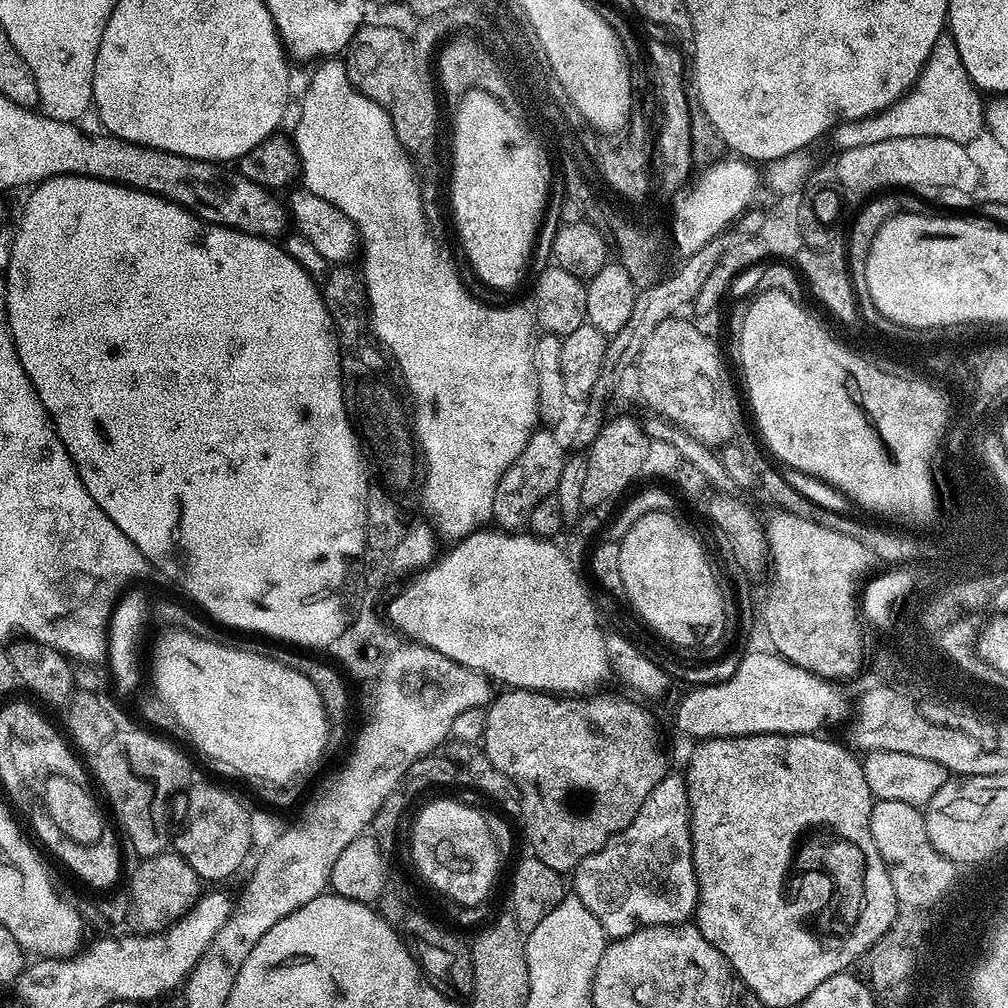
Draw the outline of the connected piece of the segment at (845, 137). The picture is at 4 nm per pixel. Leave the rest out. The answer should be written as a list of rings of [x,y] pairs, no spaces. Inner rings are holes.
[[[945,34],[934,42],[934,50],[930,50],[930,58],[924,64],[919,79],[892,107],[877,112],[875,116],[867,116],[865,120],[836,125],[837,149],[869,146],[892,138],[910,138],[911,135],[950,138],[953,142],[967,145],[986,128],[986,104],[980,99],[982,93],[972,83],[970,74],[966,74],[962,54],[958,54],[954,38]]]

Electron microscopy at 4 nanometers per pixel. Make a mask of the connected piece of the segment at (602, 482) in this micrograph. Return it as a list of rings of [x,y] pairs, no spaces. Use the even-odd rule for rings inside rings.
[[[620,416],[612,421],[609,419],[586,452],[589,466],[581,496],[583,507],[588,510],[596,508],[622,495],[636,479],[640,480],[649,443],[649,436],[643,427],[639,423],[635,424],[630,417]]]

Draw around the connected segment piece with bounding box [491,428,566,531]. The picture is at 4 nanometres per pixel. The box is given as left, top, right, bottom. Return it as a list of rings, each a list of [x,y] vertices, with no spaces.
[[[538,428],[532,433],[526,447],[515,462],[507,468],[506,474],[499,480],[498,488],[495,490],[494,503],[491,507],[492,517],[503,531],[523,529],[528,523],[534,506],[542,498],[555,493],[565,457],[565,450],[562,450],[561,444],[552,433],[543,428]]]

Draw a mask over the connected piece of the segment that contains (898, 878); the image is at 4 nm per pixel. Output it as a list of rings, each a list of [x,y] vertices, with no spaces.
[[[876,800],[872,806],[870,814],[870,834],[874,840],[876,847],[875,854],[888,868],[890,874],[890,882],[894,882],[894,894],[904,897],[909,903],[922,904],[929,900],[935,900],[948,884],[948,879],[952,876],[952,868],[949,864],[940,859],[929,848],[928,841],[924,836],[924,813],[915,804],[907,804],[906,802],[890,802],[889,800]]]

